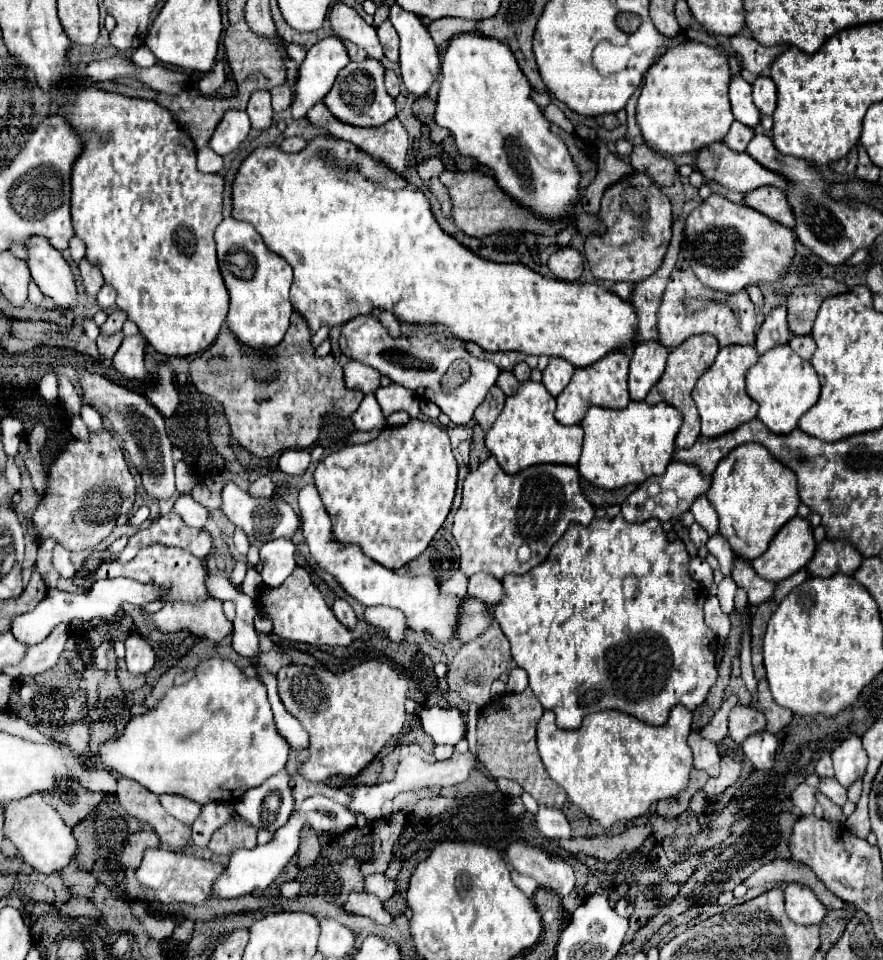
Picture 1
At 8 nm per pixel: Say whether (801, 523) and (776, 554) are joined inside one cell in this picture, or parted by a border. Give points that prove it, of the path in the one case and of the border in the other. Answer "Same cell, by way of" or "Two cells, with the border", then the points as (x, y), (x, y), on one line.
Same cell, by way of (794, 542)

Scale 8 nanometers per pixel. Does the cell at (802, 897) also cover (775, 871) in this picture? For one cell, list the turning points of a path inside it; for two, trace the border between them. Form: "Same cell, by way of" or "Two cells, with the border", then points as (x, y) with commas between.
Two cells, with the border (784, 886), (798, 883), (810, 888), (826, 905), (829, 911)

